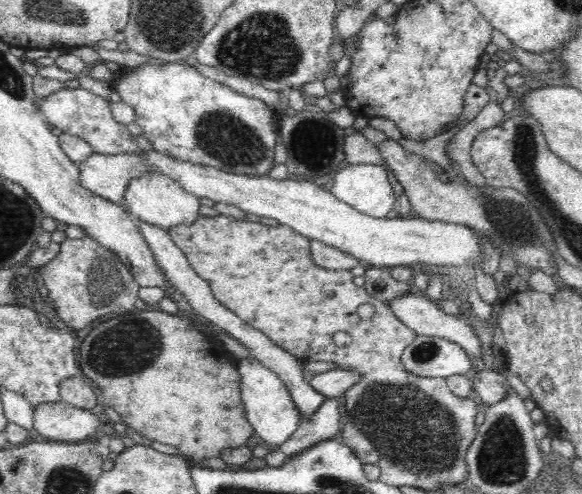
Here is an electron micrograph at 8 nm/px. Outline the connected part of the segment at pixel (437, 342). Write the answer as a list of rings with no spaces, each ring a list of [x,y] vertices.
[[[417,335],[404,349],[401,363],[404,370],[430,379],[466,374],[471,357],[454,342],[437,336]]]

